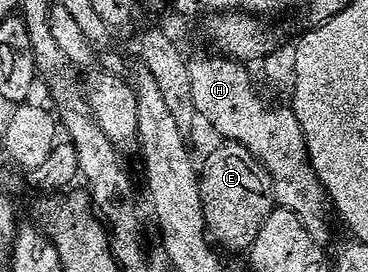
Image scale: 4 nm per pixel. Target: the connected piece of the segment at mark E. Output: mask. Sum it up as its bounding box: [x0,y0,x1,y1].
[198,142,276,252]

